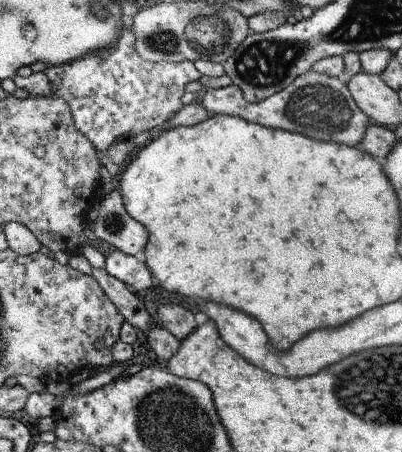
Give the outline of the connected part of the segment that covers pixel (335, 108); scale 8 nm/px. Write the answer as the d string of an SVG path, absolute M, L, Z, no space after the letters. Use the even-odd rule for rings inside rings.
M309 71L296 77L291 85L258 103L246 102L243 99L243 92L236 85L231 84L207 91L201 105L210 116L216 114L237 116L264 127L274 127L274 129L280 127L311 139L336 141L349 147L360 146L372 123L368 115L356 105L348 87L340 79L320 75L316 71Z

